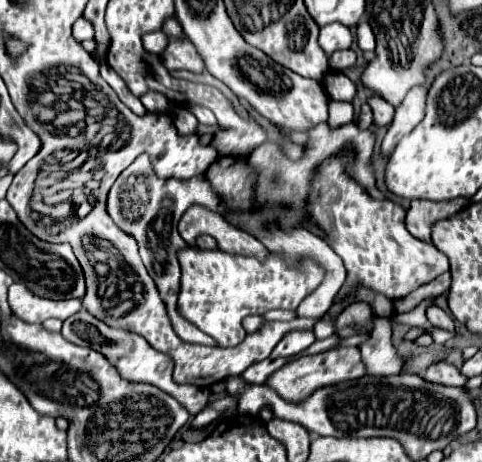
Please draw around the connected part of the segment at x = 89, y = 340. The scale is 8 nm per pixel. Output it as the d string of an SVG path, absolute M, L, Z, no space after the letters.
M81 309L81 313L75 313L73 317L67 317L63 321L63 329L61 335L75 343L75 345L83 345L83 347L91 347L99 353L103 353L107 357L107 361L119 371L121 377L125 377L127 381L133 383L151 383L155 387L159 387L161 391L169 393L171 397L175 397L193 417L205 409L207 401L209 401L209 389L201 389L195 385L177 385L171 379L171 365L173 361L165 355L165 353L157 353L141 335L125 331L125 329L113 329L109 325L105 325L103 321L95 319L93 315L89 315L85 309Z

